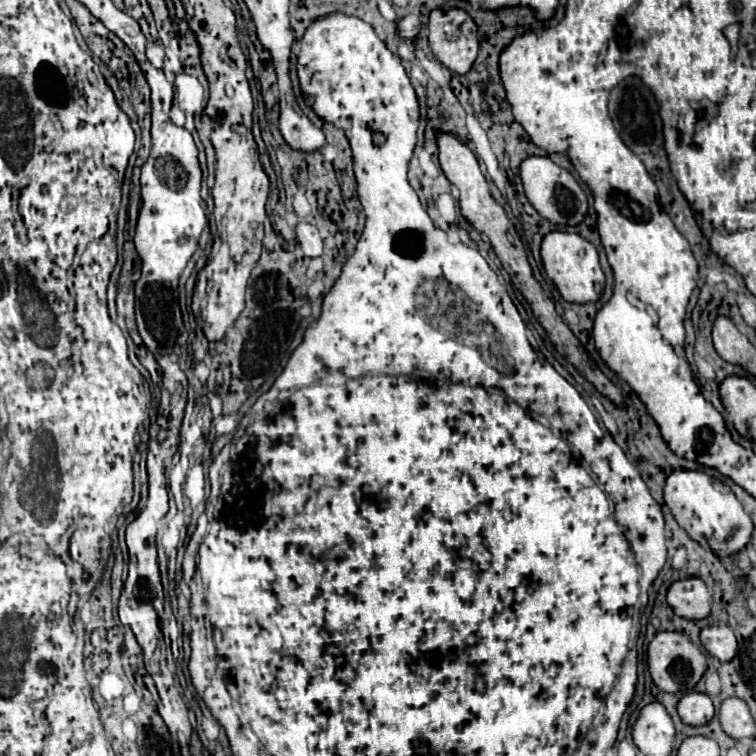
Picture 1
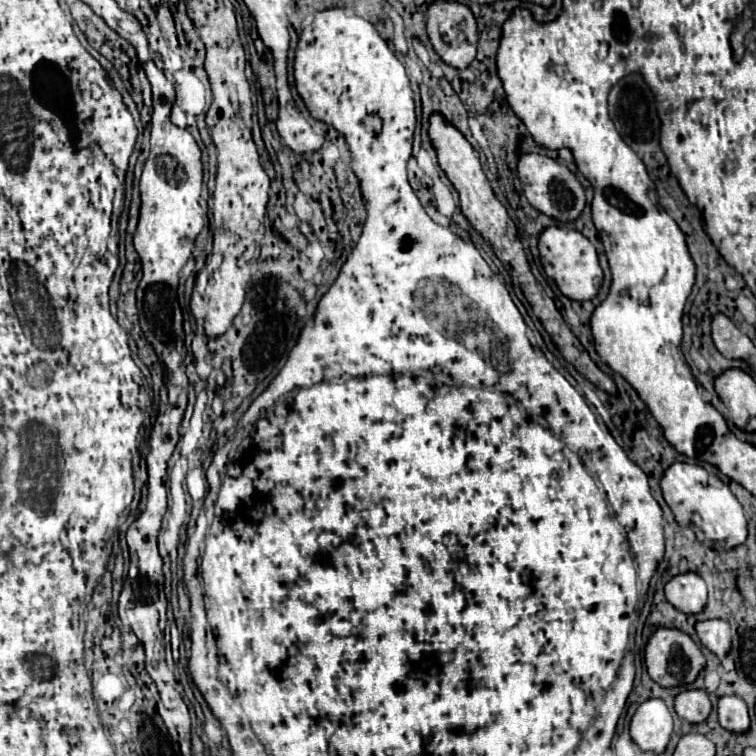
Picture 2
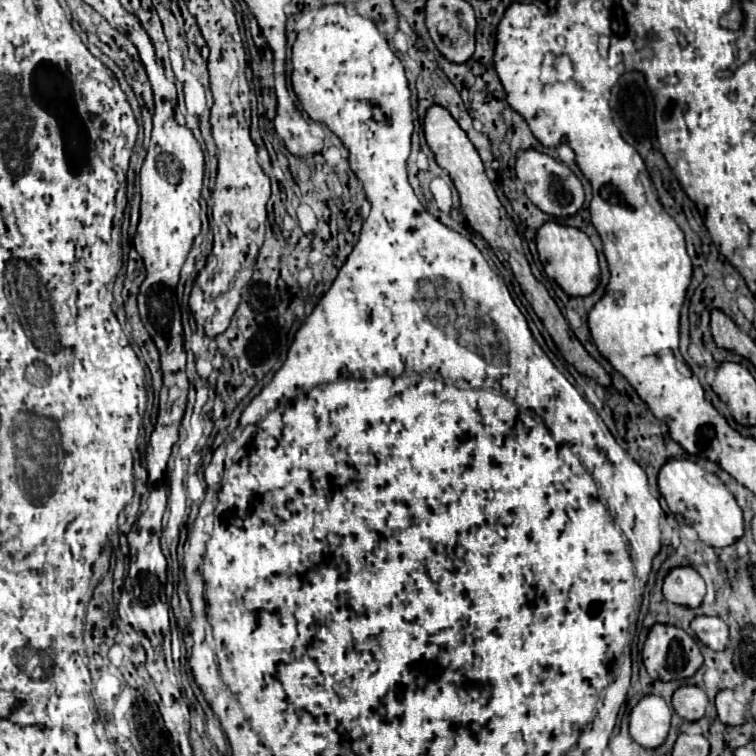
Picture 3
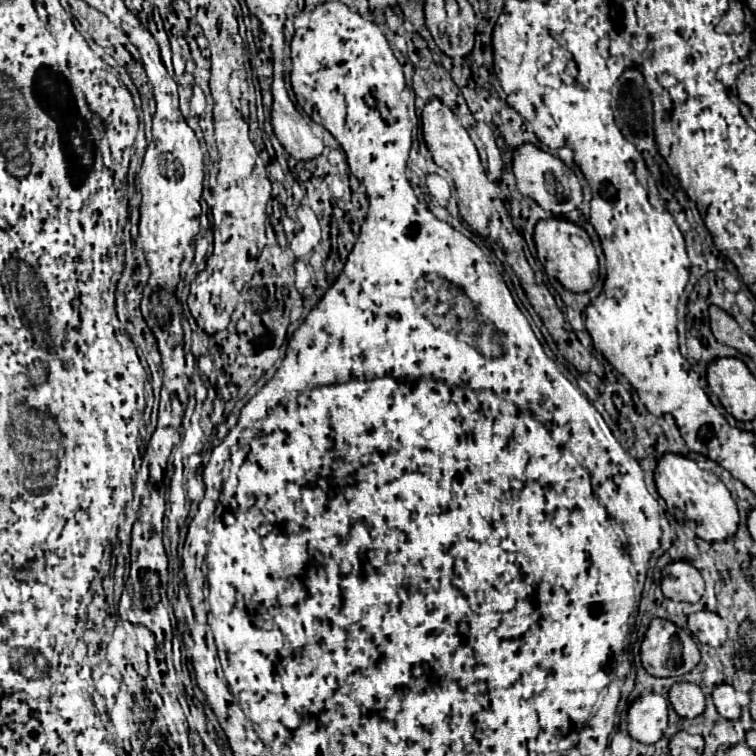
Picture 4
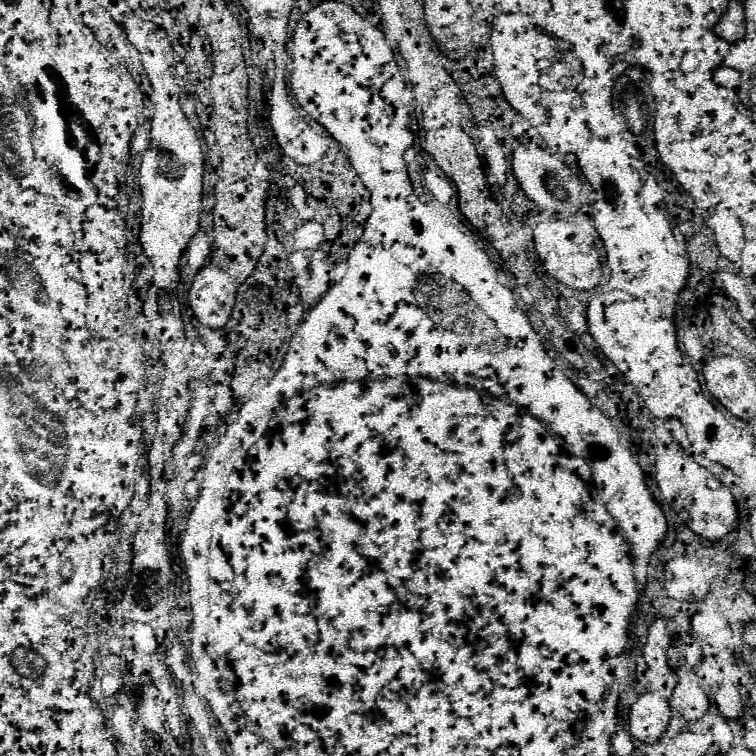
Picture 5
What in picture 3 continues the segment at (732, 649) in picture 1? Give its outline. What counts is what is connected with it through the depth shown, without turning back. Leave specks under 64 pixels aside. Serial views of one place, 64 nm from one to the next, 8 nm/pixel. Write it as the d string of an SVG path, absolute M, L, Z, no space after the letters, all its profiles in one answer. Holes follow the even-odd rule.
M698 616L692 622L692 630L696 632L698 640L712 648L712 650L724 650L728 642L728 624L722 618L716 616Z

